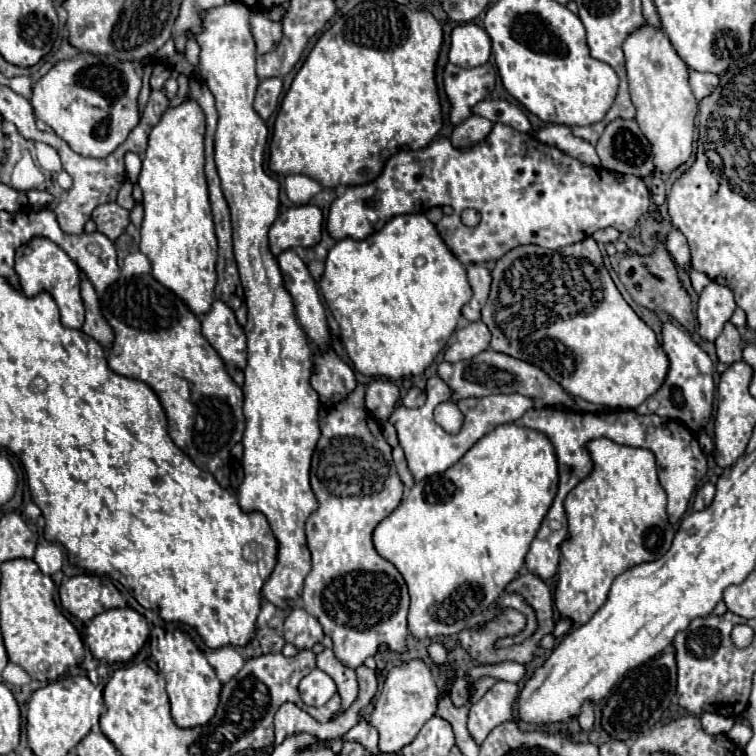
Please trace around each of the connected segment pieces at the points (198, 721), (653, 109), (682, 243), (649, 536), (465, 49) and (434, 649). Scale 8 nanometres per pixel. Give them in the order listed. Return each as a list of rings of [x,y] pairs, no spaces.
[[[183,629],[167,631],[163,639],[150,641],[151,656],[157,661],[159,671],[167,681],[167,693],[171,701],[171,715],[179,727],[195,727],[205,725],[217,709],[221,683],[215,677],[213,667],[207,663],[191,635]]]
[[[645,25],[631,33],[623,43],[623,53],[627,61],[627,79],[631,101],[637,107],[637,125],[643,129],[643,137],[651,141],[651,153],[655,161],[655,171],[673,173],[693,153],[693,131],[697,115],[697,99],[687,83],[689,67],[675,53],[671,41],[663,31],[655,31]]]
[[[671,229],[671,233],[669,233],[667,251],[671,253],[673,261],[675,261],[681,269],[685,269],[687,273],[691,271],[691,253],[689,253],[689,247],[687,247],[687,239],[685,239],[679,231],[675,231],[675,229]]]
[[[605,437],[589,441],[587,449],[593,457],[595,469],[565,499],[571,539],[561,545],[559,581],[555,587],[555,609],[559,611],[561,619],[571,619],[575,627],[585,625],[593,617],[593,613],[605,603],[615,577],[635,565],[657,561],[659,557],[663,557],[663,553],[671,549],[671,541],[675,535],[675,529],[669,525],[665,511],[667,495],[657,481],[655,455],[649,449],[617,445]]]
[[[461,25],[453,29],[449,61],[457,67],[471,69],[485,65],[491,57],[491,39],[485,29],[477,25]]]
[[[433,641],[433,643],[427,647],[427,651],[429,651],[429,657],[433,659],[435,665],[439,665],[441,669],[447,665],[447,651],[445,651],[445,647],[443,647],[439,641]]]

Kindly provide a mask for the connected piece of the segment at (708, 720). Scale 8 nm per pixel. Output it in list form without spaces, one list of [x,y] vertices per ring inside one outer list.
[[[703,713],[701,723],[703,723],[703,729],[709,735],[719,735],[719,733],[727,735],[735,721],[731,717],[721,717],[721,715],[715,715],[715,713]]]

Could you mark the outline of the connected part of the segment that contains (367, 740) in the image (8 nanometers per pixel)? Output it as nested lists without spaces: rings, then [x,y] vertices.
[[[361,719],[349,733],[345,733],[343,741],[359,741],[371,755],[379,755],[377,731],[365,719]]]

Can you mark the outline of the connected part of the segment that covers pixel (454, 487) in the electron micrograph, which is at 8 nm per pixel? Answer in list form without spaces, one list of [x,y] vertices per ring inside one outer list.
[[[503,423],[479,439],[445,473],[431,475],[411,487],[407,499],[373,533],[377,553],[399,569],[409,587],[411,635],[417,639],[457,635],[501,597],[525,565],[527,549],[555,499],[557,485],[559,469],[551,441],[535,429]]]

